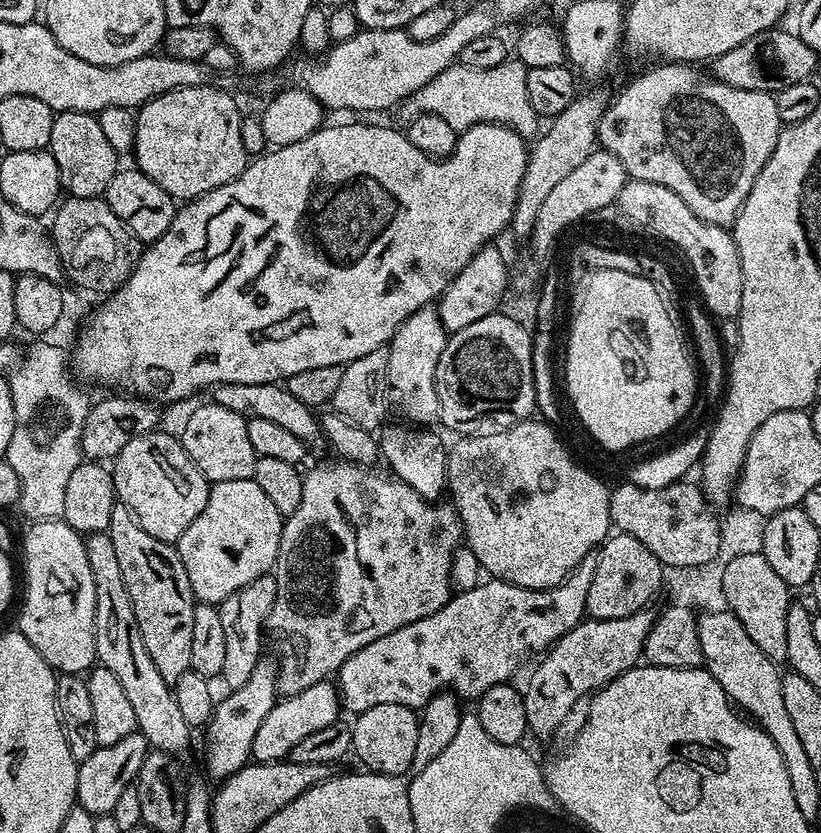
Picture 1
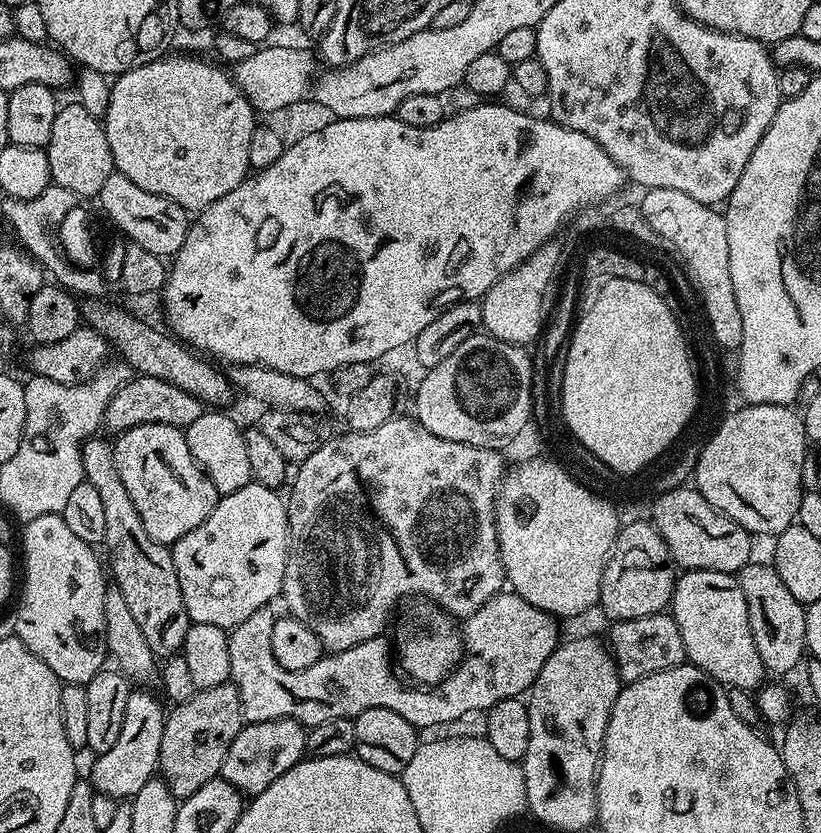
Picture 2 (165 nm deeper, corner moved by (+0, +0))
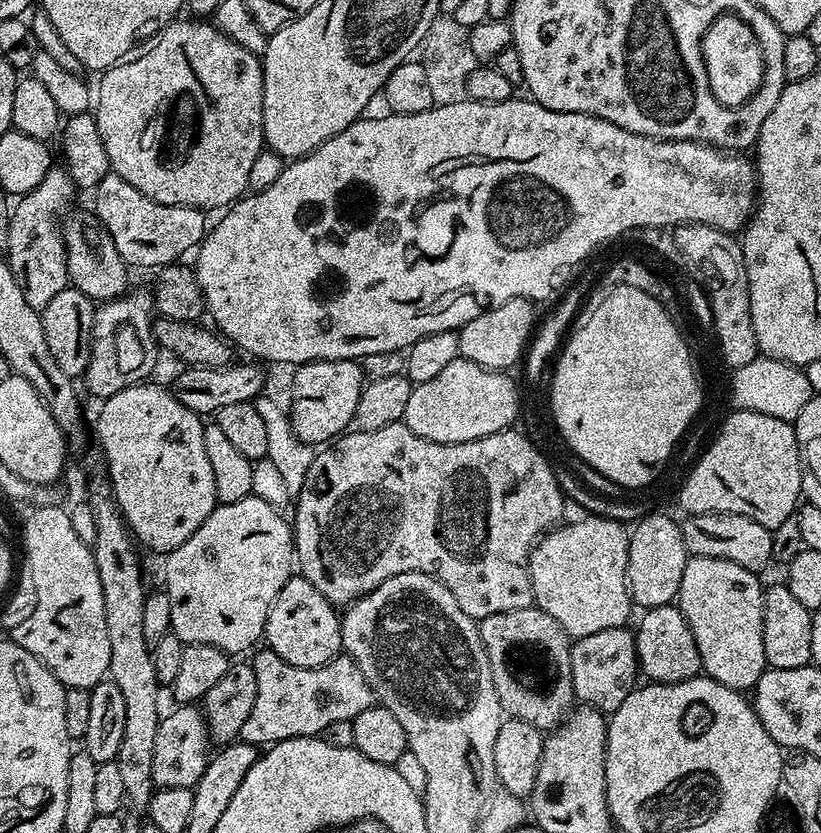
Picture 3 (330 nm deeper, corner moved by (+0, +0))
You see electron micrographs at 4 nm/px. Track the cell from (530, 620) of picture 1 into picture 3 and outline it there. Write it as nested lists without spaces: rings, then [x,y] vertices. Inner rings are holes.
[[[271,650],[263,651],[257,651],[257,656],[250,660],[258,692],[254,708],[239,734],[243,743],[271,746],[295,736],[319,737],[330,722],[352,721],[362,710],[373,707],[372,687],[348,655],[337,656],[323,668],[299,668],[290,666],[290,662],[278,658]]]

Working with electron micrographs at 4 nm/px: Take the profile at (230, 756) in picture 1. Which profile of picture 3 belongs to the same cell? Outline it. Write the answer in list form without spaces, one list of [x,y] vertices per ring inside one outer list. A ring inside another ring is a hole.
[[[293,574],[278,590],[278,598],[268,611],[263,639],[268,640],[267,647],[278,658],[290,662],[290,666],[299,668],[323,668],[335,660],[342,652],[342,634],[340,622],[342,616],[337,605],[332,604],[322,594],[318,594],[314,582],[305,576]]]

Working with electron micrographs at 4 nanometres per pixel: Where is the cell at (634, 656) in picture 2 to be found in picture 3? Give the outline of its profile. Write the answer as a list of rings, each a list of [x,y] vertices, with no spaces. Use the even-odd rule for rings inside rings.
[[[631,627],[598,630],[598,634],[586,634],[572,645],[570,654],[572,695],[581,705],[597,708],[611,714],[622,706],[622,702],[637,687],[638,665],[636,637]]]

